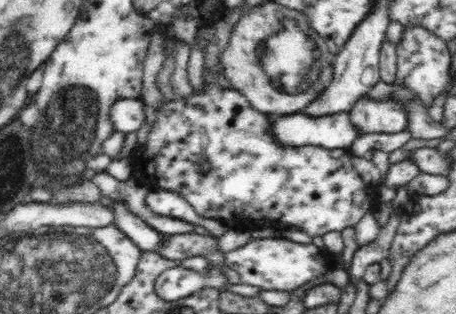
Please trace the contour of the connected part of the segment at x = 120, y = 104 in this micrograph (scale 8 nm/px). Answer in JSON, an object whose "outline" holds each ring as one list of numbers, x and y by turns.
{"outline":[[117,99,111,109,109,109,109,118,113,122,114,131,123,133,133,133,139,131,145,123,145,113,140,99]]}

